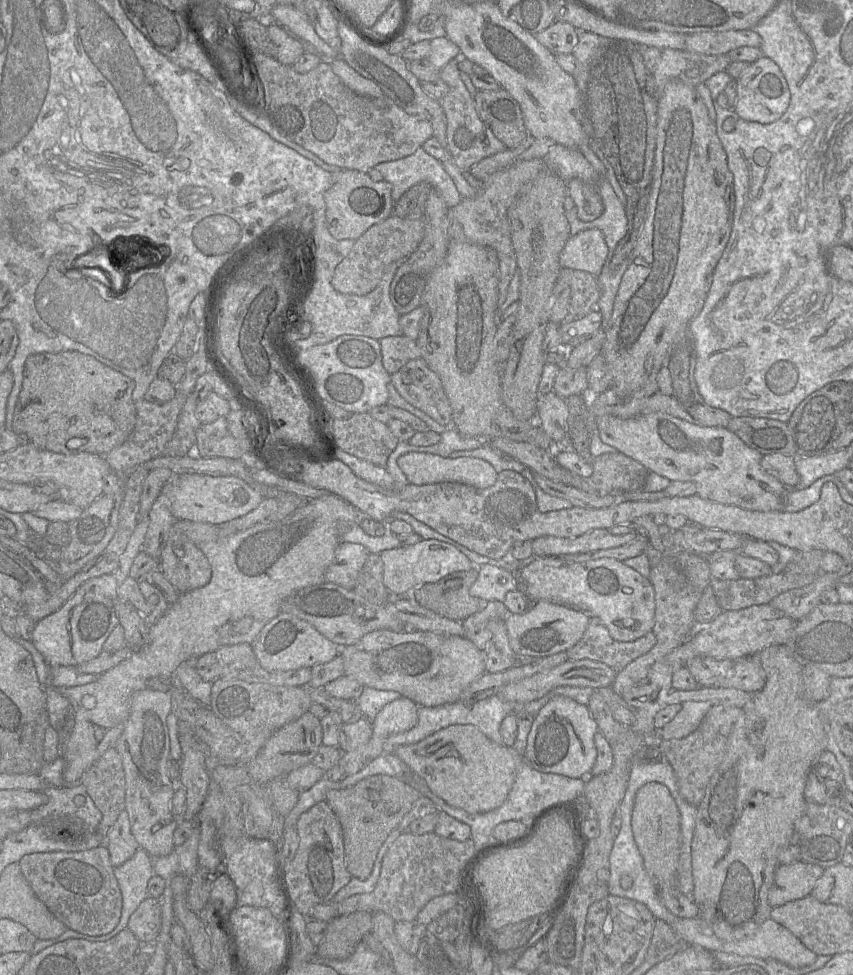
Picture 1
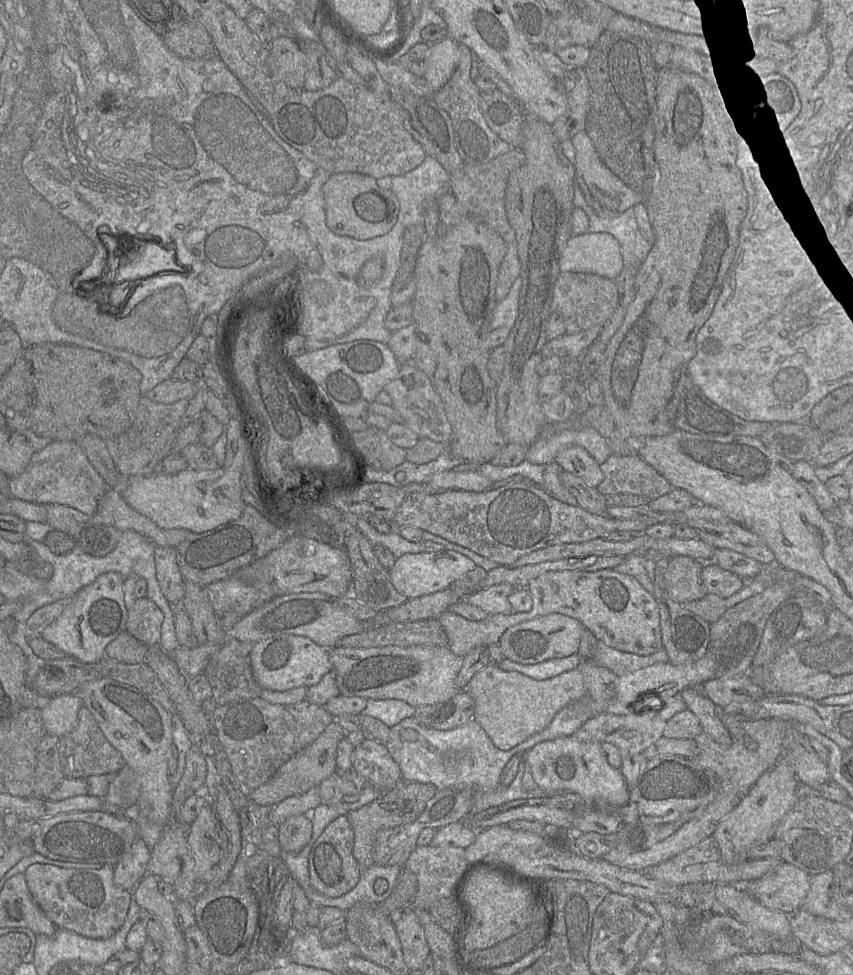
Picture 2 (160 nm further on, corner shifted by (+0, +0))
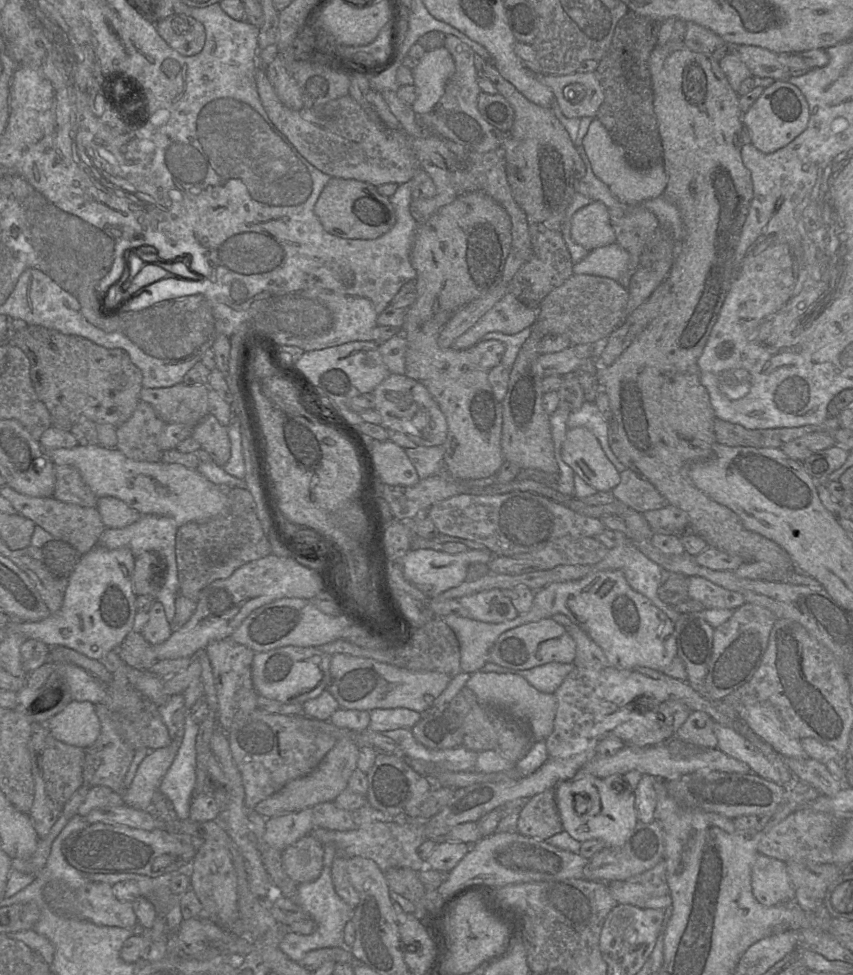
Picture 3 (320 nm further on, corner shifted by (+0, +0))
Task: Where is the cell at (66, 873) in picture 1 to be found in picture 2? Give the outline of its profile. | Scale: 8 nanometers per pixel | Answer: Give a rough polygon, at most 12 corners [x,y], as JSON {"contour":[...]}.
{"contour":[[34,863],[24,876],[58,928],[106,939],[132,894],[112,866]]}

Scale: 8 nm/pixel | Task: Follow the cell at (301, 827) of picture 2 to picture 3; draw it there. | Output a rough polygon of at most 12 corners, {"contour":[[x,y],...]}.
{"contour":[[307,834],[281,852],[297,884],[316,880],[323,846]]}

